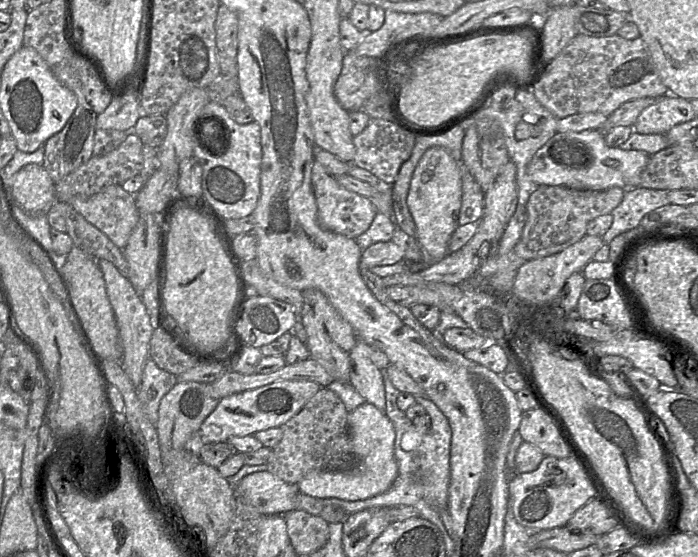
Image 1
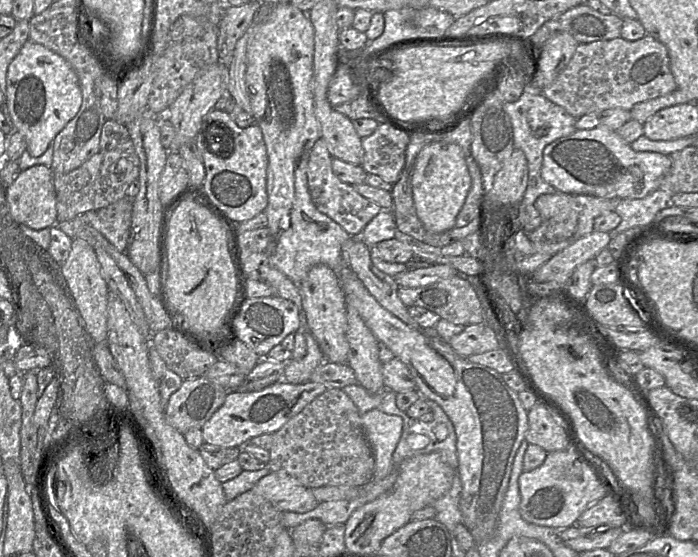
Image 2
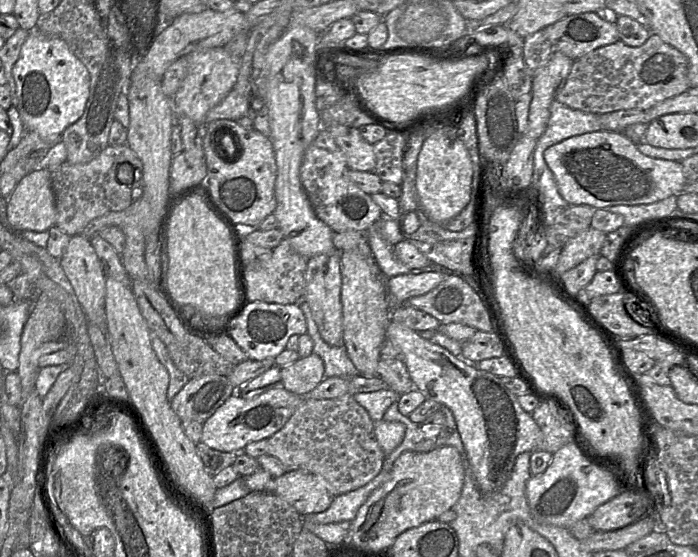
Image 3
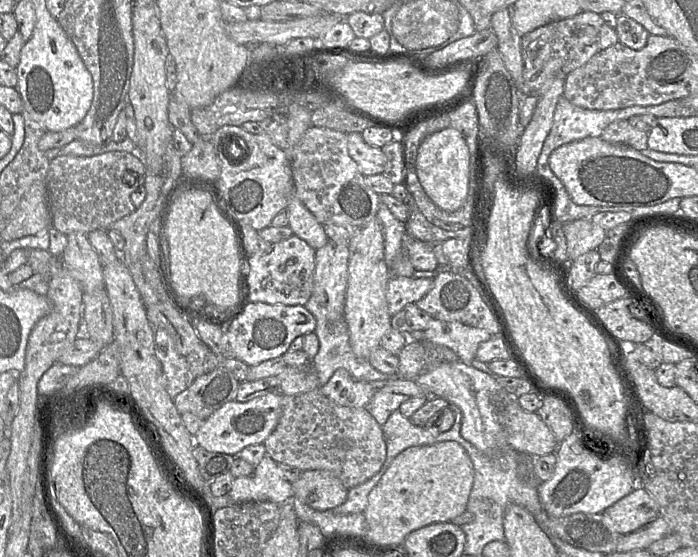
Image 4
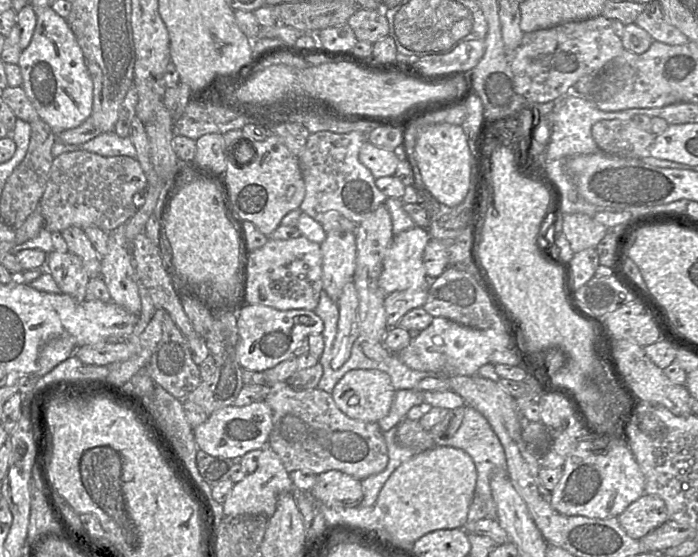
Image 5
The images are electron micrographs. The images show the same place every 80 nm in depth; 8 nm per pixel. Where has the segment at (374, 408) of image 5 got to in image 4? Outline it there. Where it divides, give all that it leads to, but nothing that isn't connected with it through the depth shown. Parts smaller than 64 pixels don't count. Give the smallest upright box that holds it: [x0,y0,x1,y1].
[319,369,376,408]

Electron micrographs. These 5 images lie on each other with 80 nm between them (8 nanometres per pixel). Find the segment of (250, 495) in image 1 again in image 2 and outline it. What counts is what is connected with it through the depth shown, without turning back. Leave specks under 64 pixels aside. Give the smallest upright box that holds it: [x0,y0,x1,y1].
[251,471,319,513]

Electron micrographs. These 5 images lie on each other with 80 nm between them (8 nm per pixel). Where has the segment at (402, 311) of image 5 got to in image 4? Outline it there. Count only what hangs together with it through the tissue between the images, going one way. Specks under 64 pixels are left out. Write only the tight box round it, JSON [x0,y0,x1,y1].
[386,276,433,317]

